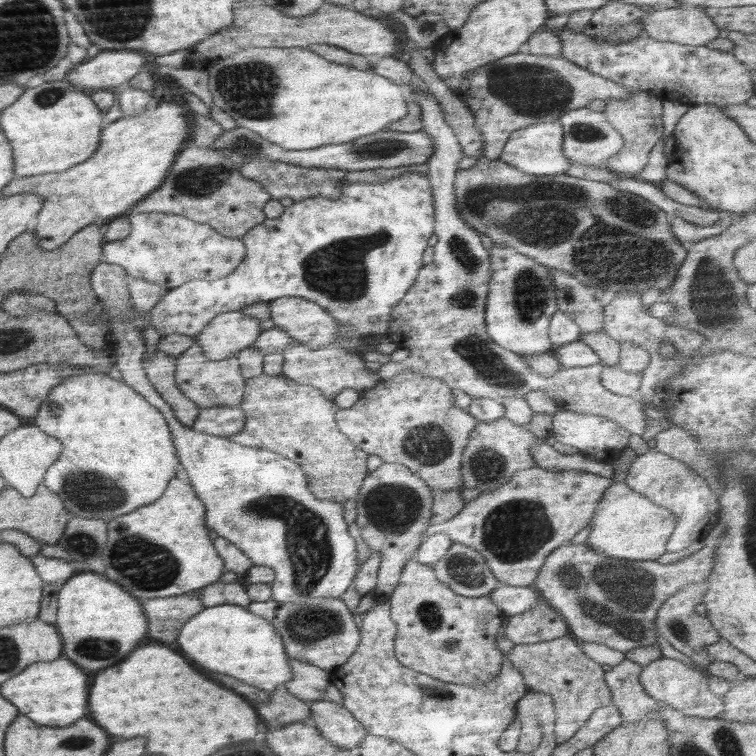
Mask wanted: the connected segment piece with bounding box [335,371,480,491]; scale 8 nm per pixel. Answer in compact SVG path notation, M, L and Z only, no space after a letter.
M404 371L396 376L380 381L369 390L360 391L360 398L354 406L338 409L335 414L338 430L346 435L350 442L368 455L380 457L384 463L400 463L408 467L430 489L448 491L463 487L461 456L468 444L470 432L480 422L468 411L458 407L452 389L443 381L432 377L423 377L413 371Z

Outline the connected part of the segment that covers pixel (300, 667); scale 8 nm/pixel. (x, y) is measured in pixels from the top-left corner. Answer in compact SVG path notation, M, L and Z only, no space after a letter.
M291 657L288 663L294 678L284 684L286 689L303 701L324 700L324 691L331 686L331 672Z

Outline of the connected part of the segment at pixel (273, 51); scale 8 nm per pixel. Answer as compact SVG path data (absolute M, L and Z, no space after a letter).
M250 48L250 50L242 50L242 52L236 52L234 56L228 56L224 60L220 60L218 64L214 64L208 70L209 74L208 89L213 99L213 105L216 105L219 109L228 113L238 126L247 128L256 134L266 138L270 142L285 148L286 150L304 150L313 149L326 145L337 145L346 142L352 142L360 138L360 136L368 136L374 134L374 132L380 132L384 126L388 126L390 122L396 122L400 120L402 116L406 116L408 112L408 101L405 90L402 86L395 84L392 78L386 78L386 76L380 76L371 70L356 70L356 68L350 68L350 66L342 66L342 64L332 64L328 60L322 59L322 56L314 54L314 52L308 51L306 48Z

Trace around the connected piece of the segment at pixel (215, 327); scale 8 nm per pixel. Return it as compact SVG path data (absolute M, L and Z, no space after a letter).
M242 311L224 312L214 316L208 326L194 336L194 342L202 345L204 357L219 361L250 347L263 331L258 317Z

